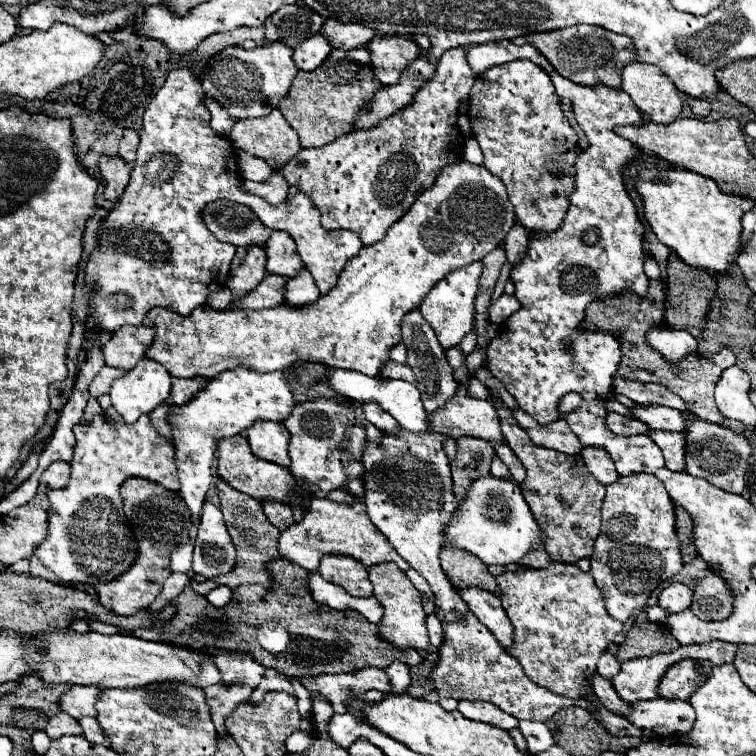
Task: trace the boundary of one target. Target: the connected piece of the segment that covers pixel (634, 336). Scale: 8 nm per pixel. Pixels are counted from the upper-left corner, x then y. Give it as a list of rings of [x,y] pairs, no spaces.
[[[650,279],[646,297],[638,297],[636,293],[624,291],[616,297],[610,297],[610,299],[590,301],[590,305],[586,307],[584,325],[592,327],[592,329],[602,329],[608,333],[622,331],[622,343],[620,343],[622,361],[618,367],[618,375],[624,375],[624,377],[634,379],[634,381],[638,379],[642,383],[648,383],[648,381],[662,383],[670,391],[680,395],[694,415],[698,415],[704,421],[710,421],[710,423],[722,423],[724,415],[718,411],[718,407],[714,403],[714,385],[720,379],[722,371],[736,363],[736,357],[730,349],[720,349],[712,357],[692,353],[680,363],[664,361],[664,357],[660,357],[660,353],[656,353],[656,349],[652,349],[652,345],[646,343],[648,329],[666,325],[664,323],[664,303],[666,303],[666,285],[660,279],[656,279],[656,281]]]

